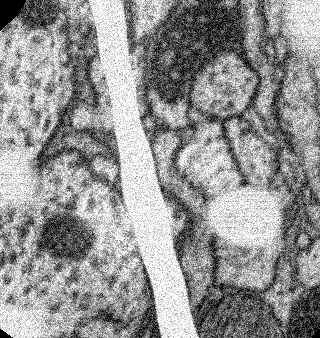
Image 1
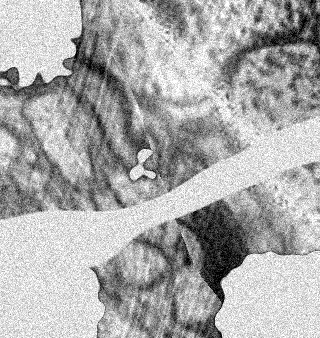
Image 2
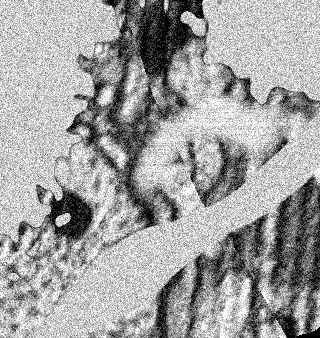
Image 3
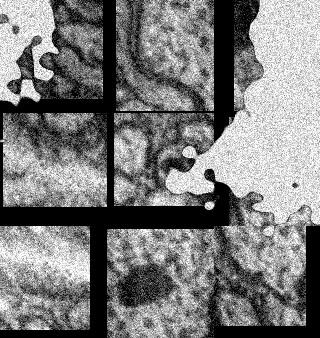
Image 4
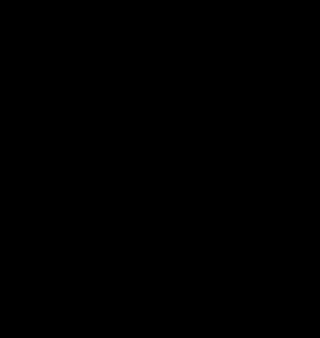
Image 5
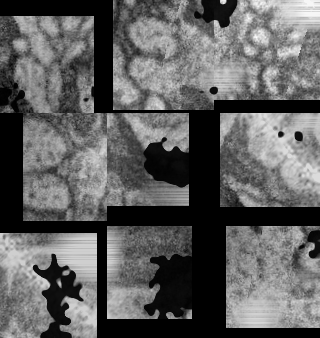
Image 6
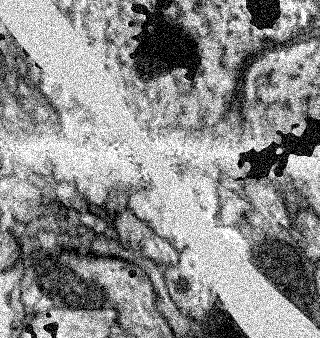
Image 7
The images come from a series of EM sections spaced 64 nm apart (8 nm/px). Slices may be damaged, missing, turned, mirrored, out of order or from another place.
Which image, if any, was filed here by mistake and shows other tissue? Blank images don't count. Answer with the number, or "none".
6

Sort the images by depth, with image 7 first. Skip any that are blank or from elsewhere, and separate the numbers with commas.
7, 1, 3, 2, 4

